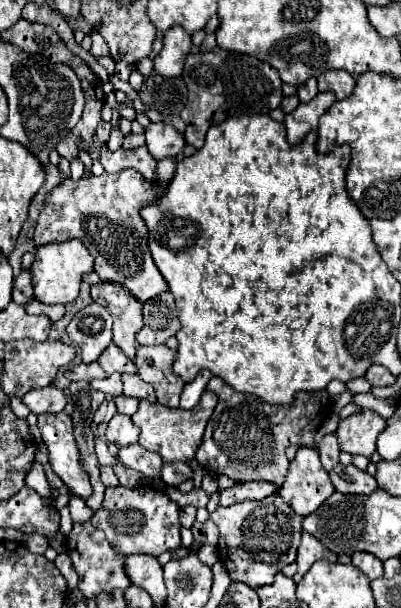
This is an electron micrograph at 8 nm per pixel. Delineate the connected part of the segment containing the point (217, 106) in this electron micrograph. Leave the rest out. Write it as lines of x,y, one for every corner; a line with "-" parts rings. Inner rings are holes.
218,46
210,52
190,54
184,64
182,80
188,88
188,104
180,112
180,118
186,124
184,138
196,150
202,148
210,126
240,114
270,114
282,100
282,80
270,64

